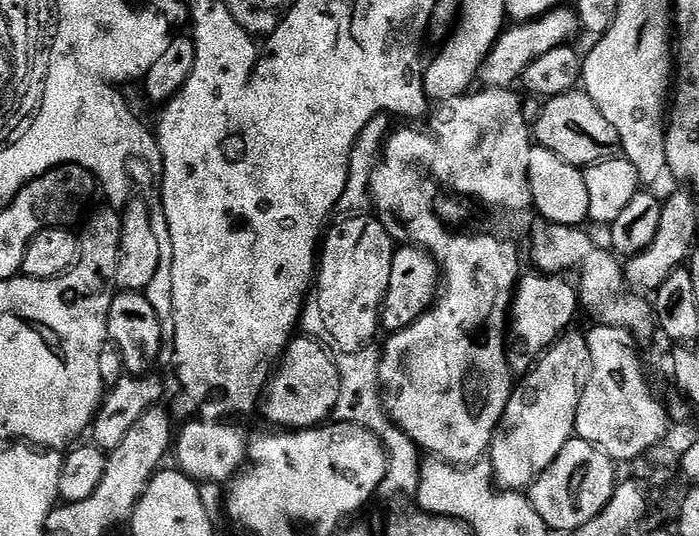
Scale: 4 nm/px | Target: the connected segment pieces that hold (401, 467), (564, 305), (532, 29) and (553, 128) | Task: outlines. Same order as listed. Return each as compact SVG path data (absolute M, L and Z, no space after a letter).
M371 344L363 349L360 358L342 358L337 361L340 376L340 393L332 416L334 420L337 419L344 423L341 425L352 426L348 424L354 424L356 426L353 427L372 432L380 438L380 443L384 445L389 460L388 472L380 484L379 495L381 497L383 495L404 495L410 498L418 490L422 456L416 444L400 427L393 424L387 412L380 382L381 354L381 347Z
M521 275L516 295L512 298L508 363L516 374L529 372L533 364L573 327L572 319L578 313L577 289L573 285L571 288L563 275L531 275Z
M561 6L553 8L545 16L538 17L537 20L520 22L505 29L495 46L491 48L486 62L480 68L479 81L487 89L506 88L511 89L523 77L526 68L535 58L540 58L542 54L550 54L550 50L567 45L568 40L575 32L579 33L581 26L579 19L571 7Z
M573 90L553 96L540 109L540 117L533 125L535 143L558 154L568 164L584 170L608 157L615 157L620 147L620 129L608 121L601 105L589 98L587 91Z

